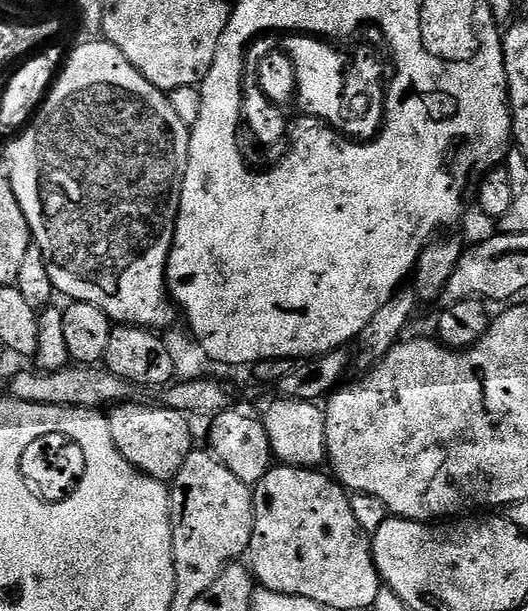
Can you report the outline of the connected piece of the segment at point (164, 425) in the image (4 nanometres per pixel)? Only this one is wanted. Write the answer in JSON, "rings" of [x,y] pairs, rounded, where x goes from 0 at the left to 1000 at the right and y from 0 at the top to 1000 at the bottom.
{"rings":[[[231,661],[206,679],[208,686],[208,705],[212,707],[212,720],[220,727],[220,733],[227,741],[239,748],[241,756],[246,761],[256,763],[259,769],[267,769],[269,774],[284,777],[286,782],[297,782],[301,786],[328,784],[330,777],[337,774],[337,769],[348,759],[348,753],[360,745],[364,735],[364,725],[360,725],[360,697],[352,692],[354,679],[350,676],[316,668],[313,663],[301,661],[301,664],[239,664],[246,661]]]}

